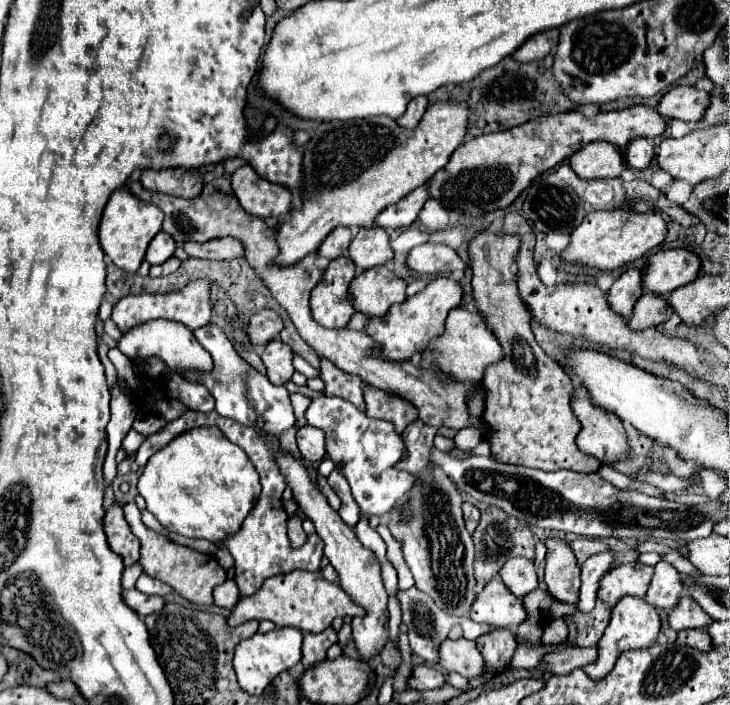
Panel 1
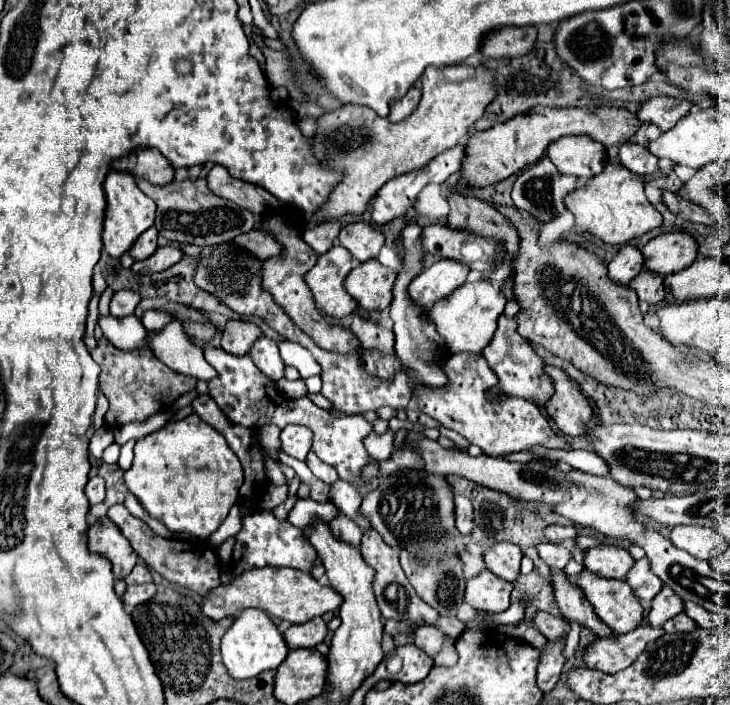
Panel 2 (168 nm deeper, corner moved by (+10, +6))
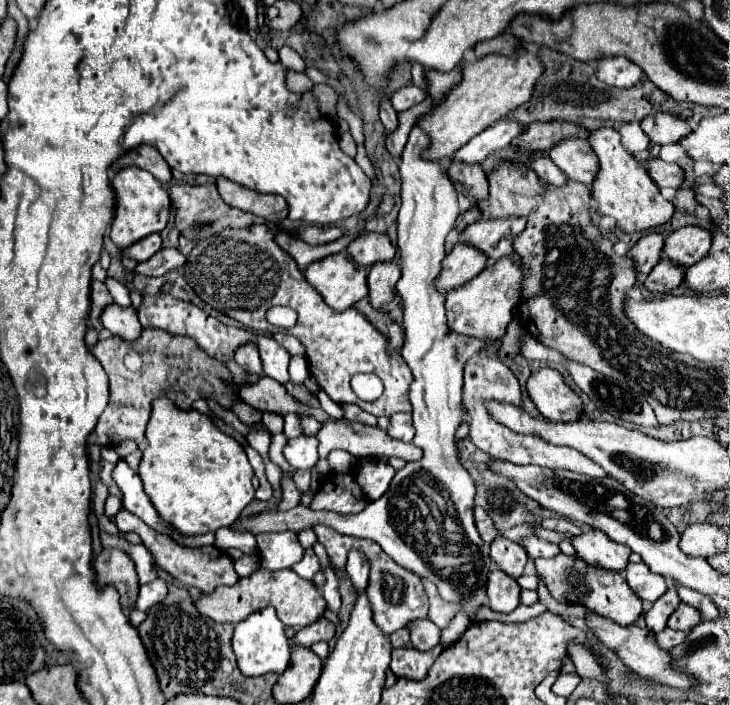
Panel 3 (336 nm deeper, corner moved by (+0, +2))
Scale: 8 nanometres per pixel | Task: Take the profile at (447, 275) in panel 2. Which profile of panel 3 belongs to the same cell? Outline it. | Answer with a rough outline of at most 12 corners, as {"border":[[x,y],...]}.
{"border":[[457,243],[443,259],[435,289],[463,287],[485,269],[487,257]]}

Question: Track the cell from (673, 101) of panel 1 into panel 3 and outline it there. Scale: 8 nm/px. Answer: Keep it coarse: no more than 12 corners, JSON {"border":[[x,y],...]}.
{"border":[[653,113],[641,127],[657,145],[677,143],[691,123],[675,113]]}

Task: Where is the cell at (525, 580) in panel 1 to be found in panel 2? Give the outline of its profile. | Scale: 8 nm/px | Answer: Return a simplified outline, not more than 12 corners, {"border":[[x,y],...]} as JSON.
{"border":[[493,545],[485,553],[487,569],[513,583],[519,577],[521,549]]}

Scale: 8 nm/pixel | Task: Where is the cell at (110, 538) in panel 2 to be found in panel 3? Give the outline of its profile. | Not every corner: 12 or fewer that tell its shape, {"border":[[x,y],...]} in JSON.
{"border":[[123,549],[101,551],[97,585],[113,585],[121,605],[135,605],[139,581]]}

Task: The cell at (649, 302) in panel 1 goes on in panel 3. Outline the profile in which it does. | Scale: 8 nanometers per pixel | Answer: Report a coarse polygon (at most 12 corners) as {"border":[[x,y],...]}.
{"border":[[661,259],[645,287],[667,295],[683,281],[683,269]]}

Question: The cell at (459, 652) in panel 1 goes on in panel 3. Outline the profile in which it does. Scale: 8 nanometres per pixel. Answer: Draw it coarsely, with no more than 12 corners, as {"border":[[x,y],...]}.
{"border":[[429,619],[413,621],[411,643],[431,651],[441,643],[441,627]]}

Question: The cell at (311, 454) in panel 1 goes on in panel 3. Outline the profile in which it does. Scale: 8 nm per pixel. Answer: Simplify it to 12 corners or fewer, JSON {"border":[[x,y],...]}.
{"border":[[289,439],[283,455],[295,469],[317,463],[319,439]]}

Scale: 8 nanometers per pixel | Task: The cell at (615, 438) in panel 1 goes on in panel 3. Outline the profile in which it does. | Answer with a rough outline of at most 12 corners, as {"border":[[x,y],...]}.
{"border":[[541,369],[527,391],[541,415],[571,423],[581,397],[557,369]]}

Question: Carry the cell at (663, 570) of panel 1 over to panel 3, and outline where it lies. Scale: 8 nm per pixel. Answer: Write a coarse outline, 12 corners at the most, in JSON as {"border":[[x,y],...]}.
{"border":[[629,563],[625,579],[637,597],[655,603],[667,581],[645,563]]}

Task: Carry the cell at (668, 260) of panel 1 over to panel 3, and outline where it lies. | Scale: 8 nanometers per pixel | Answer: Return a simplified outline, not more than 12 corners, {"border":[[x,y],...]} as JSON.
{"border":[[681,227],[665,237],[663,257],[687,269],[711,247],[711,233]]}

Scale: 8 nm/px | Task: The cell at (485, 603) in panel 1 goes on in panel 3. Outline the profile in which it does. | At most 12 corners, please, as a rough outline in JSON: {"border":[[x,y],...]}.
{"border":[[503,571],[487,579],[489,607],[511,613],[521,587]]}

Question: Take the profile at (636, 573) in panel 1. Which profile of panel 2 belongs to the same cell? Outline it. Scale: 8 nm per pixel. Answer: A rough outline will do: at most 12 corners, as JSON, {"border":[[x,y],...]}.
{"border":[[607,543],[587,549],[585,569],[625,579],[635,561]]}

